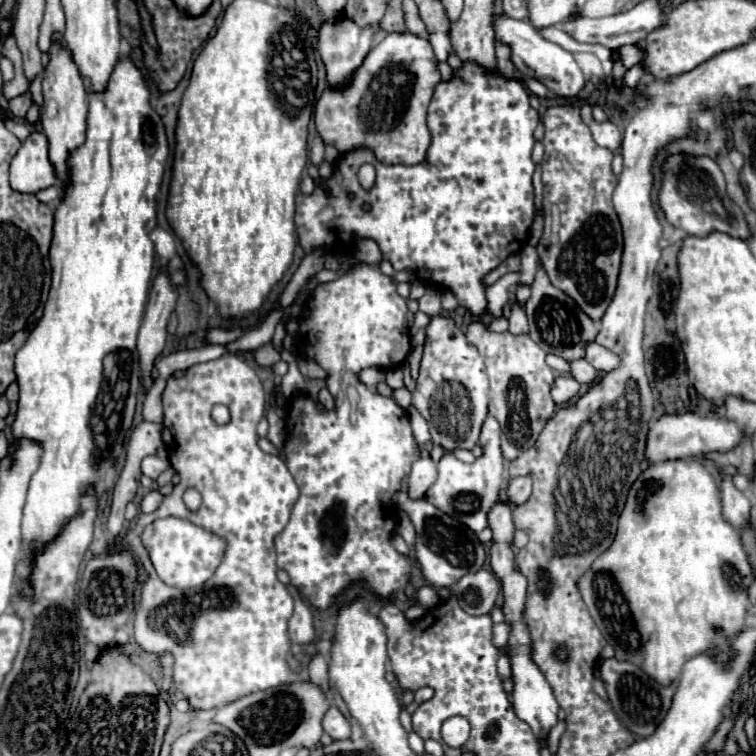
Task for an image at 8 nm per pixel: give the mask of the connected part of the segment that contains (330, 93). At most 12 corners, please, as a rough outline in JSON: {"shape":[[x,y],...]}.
{"shape":[[388,33],[314,121],[340,155],[426,159],[432,45]]}

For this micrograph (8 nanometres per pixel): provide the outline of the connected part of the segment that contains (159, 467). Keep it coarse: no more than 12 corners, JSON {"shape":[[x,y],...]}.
{"shape":[[156,455],[142,459],[142,473],[158,479],[170,463]]}

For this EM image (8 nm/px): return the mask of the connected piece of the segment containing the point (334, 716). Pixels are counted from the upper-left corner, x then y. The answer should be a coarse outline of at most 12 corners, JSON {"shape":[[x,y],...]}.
{"shape":[[328,709],[322,727],[332,739],[350,737],[350,721]]}

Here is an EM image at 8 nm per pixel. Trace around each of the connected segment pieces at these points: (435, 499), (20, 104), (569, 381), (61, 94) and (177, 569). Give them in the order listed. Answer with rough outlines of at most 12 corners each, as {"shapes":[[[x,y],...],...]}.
{"shapes":[[[500,423],[482,425],[472,465],[444,453],[426,499],[474,533],[504,485]],[[32,93],[10,99],[8,111],[14,117],[26,117],[32,103]],[[572,375],[556,377],[552,387],[554,403],[568,403],[580,383]],[[62,41],[44,67],[40,123],[66,183],[86,137],[84,77]],[[178,517],[156,519],[142,541],[160,579],[200,587],[224,539]]]}

